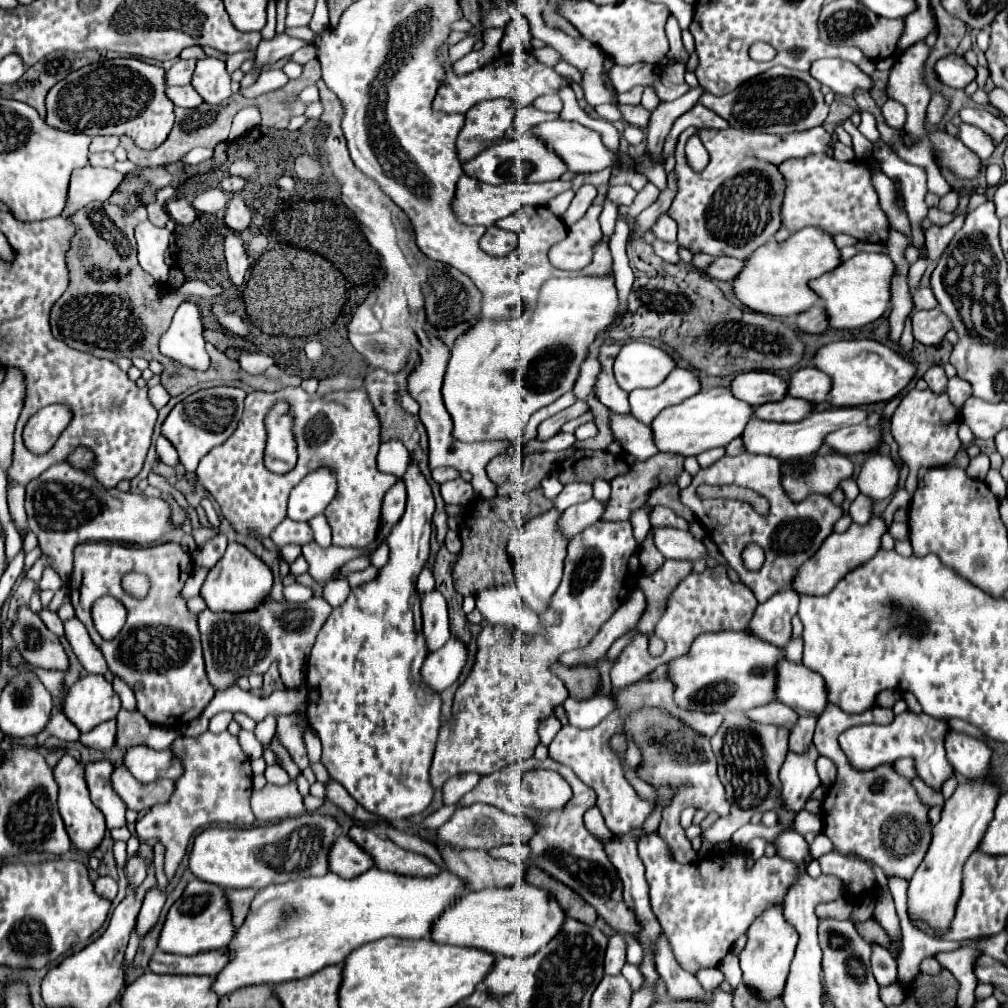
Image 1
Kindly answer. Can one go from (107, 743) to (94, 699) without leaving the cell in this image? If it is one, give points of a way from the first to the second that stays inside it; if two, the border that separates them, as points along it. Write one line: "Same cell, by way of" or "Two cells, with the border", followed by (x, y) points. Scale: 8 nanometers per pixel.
Two cells, with the border (81, 733), (90, 732), (90, 730), (93, 730), (94, 728), (96, 728), (96, 726), (99, 726), (100, 724), (107, 722), (108, 720), (116, 719)

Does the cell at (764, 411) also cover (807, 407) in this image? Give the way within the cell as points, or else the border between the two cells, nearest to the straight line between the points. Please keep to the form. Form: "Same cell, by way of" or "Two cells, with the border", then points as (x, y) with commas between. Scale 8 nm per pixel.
Same cell, by way of (786, 405)

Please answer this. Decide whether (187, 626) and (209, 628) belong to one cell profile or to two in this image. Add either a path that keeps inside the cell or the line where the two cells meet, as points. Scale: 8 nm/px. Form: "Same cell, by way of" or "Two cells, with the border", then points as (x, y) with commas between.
Two cells, with the border (198, 615), (206, 674), (213, 689), (216, 689), (218, 692)

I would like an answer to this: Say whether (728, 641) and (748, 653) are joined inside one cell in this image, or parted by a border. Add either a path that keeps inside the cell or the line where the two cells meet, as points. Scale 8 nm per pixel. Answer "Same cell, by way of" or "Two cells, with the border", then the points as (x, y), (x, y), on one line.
Same cell, by way of (739, 645)

